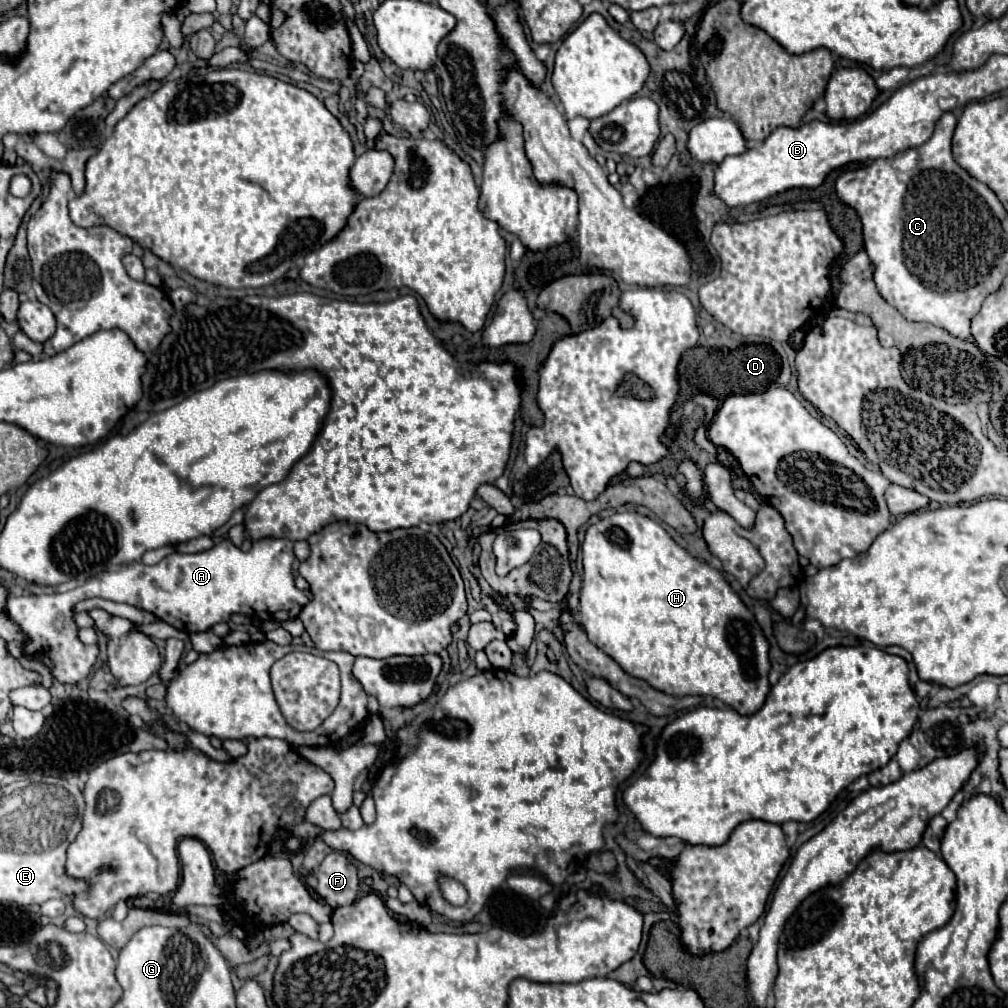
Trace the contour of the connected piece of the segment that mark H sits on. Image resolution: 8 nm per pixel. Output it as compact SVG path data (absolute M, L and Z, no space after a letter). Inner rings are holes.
M618 512L618 514L612 514L608 518L602 518L600 522L592 524L586 530L586 536L582 542L582 564L584 564L584 574L582 574L582 590L580 590L580 624L582 624L584 632L588 634L588 640L592 644L596 644L602 652L606 652L612 660L616 660L626 674L648 682L652 688L656 688L664 694L672 694L672 696L696 694L696 696L718 698L742 716L754 714L764 704L768 690L770 690L770 684L768 684L768 672L770 672L768 642L766 642L754 614L742 604L738 594L732 592L732 588L724 580L722 572L710 568L706 562L692 558L684 548L680 548L668 536L668 532L658 522L654 522L648 516L642 516L638 512Z

